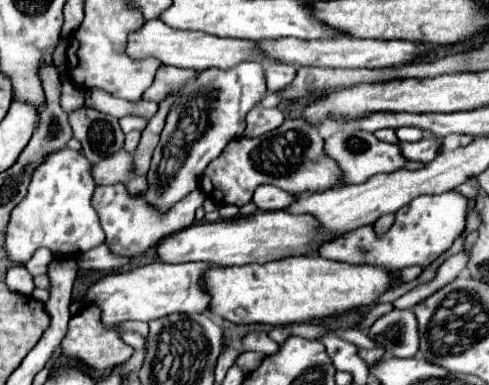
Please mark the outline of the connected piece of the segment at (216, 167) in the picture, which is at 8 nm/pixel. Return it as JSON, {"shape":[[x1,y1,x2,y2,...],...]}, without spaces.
{"shape":[[285,120,273,132,257,138,235,138,225,146,219,158,215,158,201,178,201,190,217,204,243,206,251,202,257,186,273,184,289,194,313,194,341,186,341,170,333,158,325,154,325,140,315,124,307,120]]}

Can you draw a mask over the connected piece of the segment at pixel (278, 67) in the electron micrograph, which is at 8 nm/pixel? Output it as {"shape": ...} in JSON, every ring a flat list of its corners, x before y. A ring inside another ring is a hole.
{"shape":[[273,64,273,66,265,66,265,82,269,92,277,92,283,86,287,86,291,82,291,78,295,76,297,66,293,64]]}

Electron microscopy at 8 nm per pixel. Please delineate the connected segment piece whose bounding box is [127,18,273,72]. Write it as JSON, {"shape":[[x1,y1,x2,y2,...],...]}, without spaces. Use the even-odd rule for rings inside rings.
{"shape":[[153,18,149,20,141,30,133,32,129,36,127,54,131,58,159,58,163,64,177,66,177,68,193,68,197,72,207,68,221,68,229,70,241,62,273,62,269,56,259,48,255,40,241,40,241,38,219,38,205,32,193,32,193,30,175,30,167,26,163,20]]}

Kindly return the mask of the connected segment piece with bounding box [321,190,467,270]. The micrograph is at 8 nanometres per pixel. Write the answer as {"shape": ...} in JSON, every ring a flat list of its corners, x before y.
{"shape":[[445,192,441,196,421,196,409,202,409,206,403,206,395,214,395,222,389,228,385,236,377,236,373,226,365,226,359,230,353,230,345,242,333,242,333,246,325,246,321,250,323,258,329,260,341,260,349,264,377,264,393,270,395,266,429,266,435,256,445,252,449,244,465,230,465,218,467,218,467,198,459,192]]}

